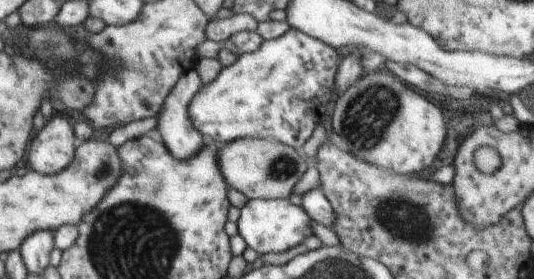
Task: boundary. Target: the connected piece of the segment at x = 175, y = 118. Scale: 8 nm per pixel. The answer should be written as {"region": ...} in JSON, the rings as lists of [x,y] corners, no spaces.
{"region":[[[189,70],[187,74],[180,77],[177,84],[170,90],[158,112],[156,134],[175,158],[185,160],[205,145],[204,136],[197,129],[194,129],[189,114],[190,100],[198,93],[198,90],[202,89],[201,87],[201,79],[197,71]]]}

